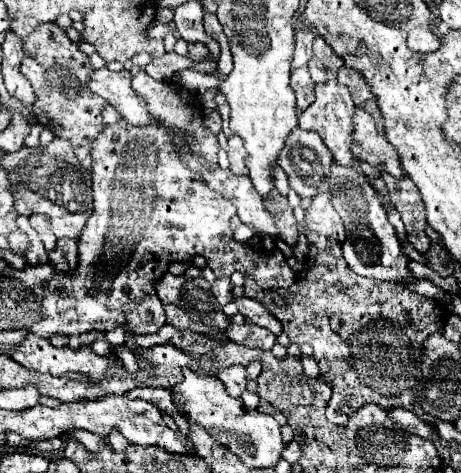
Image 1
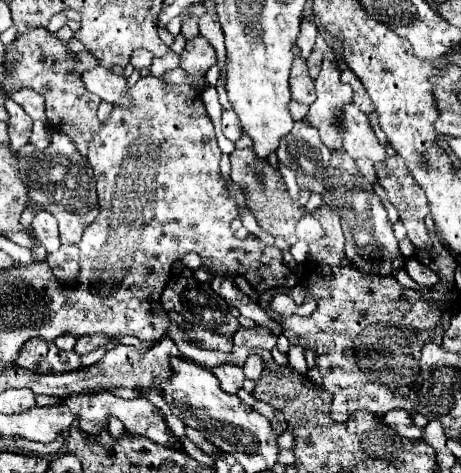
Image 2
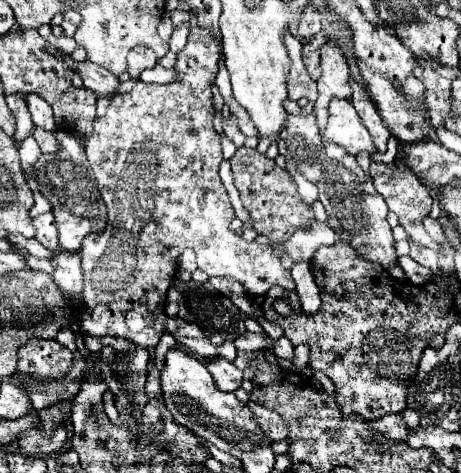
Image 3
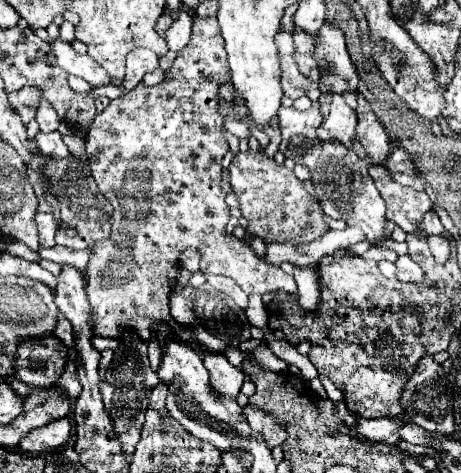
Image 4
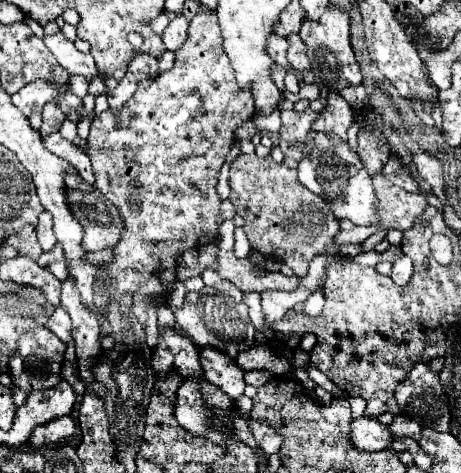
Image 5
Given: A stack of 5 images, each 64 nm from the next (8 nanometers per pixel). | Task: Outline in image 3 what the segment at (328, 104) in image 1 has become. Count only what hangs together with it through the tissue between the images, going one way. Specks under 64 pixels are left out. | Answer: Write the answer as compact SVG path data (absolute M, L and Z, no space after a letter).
M328 40L320 48L320 68L322 76L318 80L318 100L314 104L314 112L318 118L318 128L324 130L324 124L328 120L328 104L336 98L348 98L352 96L350 88L350 68L346 64L346 58L342 54L342 48Z

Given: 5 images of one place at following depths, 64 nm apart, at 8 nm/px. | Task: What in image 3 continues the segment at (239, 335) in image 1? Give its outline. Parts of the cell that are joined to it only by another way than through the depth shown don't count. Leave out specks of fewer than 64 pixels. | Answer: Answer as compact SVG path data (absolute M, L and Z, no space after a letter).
M246 332L234 344L236 344L236 348L240 352L258 352L258 350L264 350L264 348L272 348L274 340L270 336L266 336L266 334L250 334L250 332Z

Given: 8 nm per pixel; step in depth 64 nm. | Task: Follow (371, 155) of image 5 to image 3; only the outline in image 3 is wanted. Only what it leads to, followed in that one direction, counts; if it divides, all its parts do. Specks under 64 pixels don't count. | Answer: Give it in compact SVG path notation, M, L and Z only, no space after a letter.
M352 80L352 90L354 90L354 94L352 94L352 104L354 104L356 112L360 114L360 118L362 118L364 126L366 126L366 130L368 130L370 136L372 136L372 140L376 140L376 142L374 142L376 152L384 154L384 152L386 152L386 142L388 142L388 138L390 138L390 132L386 130L386 126L384 126L384 122L382 122L382 118L380 118L376 106L372 104L370 96L368 96L354 80Z

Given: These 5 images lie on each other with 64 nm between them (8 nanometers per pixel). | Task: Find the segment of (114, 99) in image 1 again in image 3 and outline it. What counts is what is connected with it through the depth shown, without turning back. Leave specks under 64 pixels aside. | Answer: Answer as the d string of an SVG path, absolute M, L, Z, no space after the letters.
M60 52L60 54L62 54L62 62L64 62L70 70L82 74L80 78L84 80L84 86L90 88L92 92L96 92L96 96L106 96L106 98L110 98L112 92L120 86L120 80L118 80L116 76L112 76L112 72L108 72L106 68L100 68L98 64L94 64L94 62L90 62L90 60L74 62L70 54L64 54L64 52Z

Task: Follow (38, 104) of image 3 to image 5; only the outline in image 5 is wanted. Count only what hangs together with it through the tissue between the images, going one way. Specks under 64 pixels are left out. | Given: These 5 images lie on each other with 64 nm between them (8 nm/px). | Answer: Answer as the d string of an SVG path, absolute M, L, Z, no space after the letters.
M52 102L52 104L46 104L44 110L42 110L42 114L44 114L44 122L42 122L42 126L40 126L40 134L42 134L42 136L50 136L50 134L58 132L58 128L62 126L62 122L66 120L64 112L62 112L60 106L54 104L54 102Z

